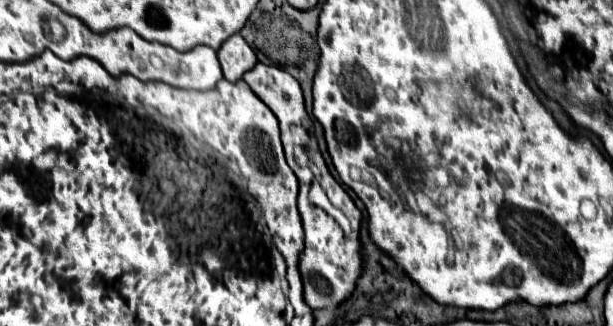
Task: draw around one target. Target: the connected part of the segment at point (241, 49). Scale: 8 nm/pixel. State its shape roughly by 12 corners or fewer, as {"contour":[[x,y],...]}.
{"contour":[[239,33],[221,45],[223,75],[231,83],[257,63]]}

